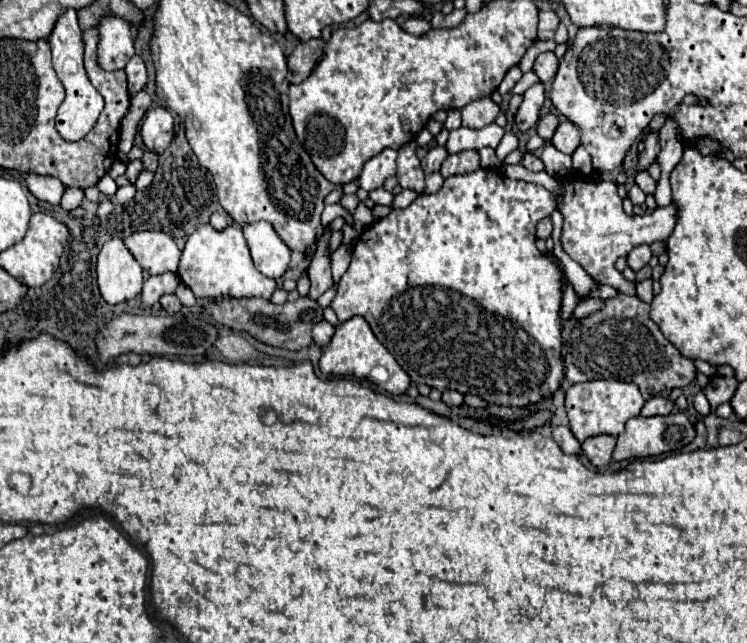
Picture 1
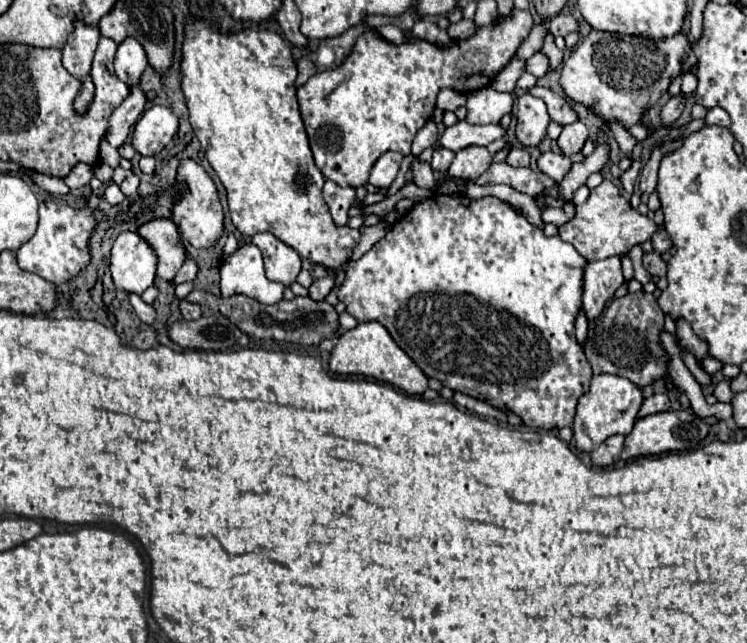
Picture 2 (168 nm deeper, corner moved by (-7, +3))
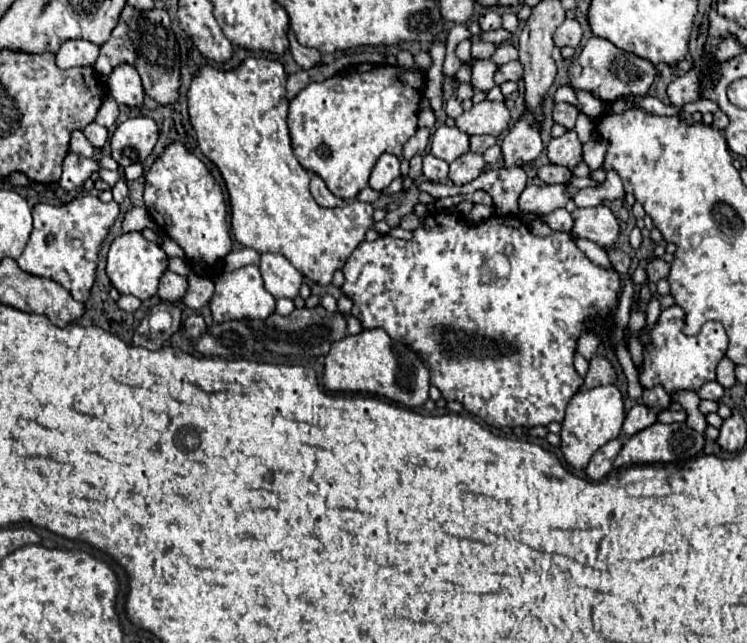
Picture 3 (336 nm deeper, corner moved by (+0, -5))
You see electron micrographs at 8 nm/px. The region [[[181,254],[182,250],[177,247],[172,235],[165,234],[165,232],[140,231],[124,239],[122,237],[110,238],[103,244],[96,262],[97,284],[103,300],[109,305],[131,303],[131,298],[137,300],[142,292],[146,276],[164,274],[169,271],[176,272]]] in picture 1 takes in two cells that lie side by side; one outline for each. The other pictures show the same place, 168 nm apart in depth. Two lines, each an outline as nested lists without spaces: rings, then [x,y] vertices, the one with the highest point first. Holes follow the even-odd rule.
[[[140,231],[132,233],[129,237],[123,239],[123,243],[133,254],[137,263],[141,265],[145,276],[164,274],[164,272],[176,272],[179,265],[182,250],[177,247],[176,241],[172,235],[159,231]]]
[[[122,237],[110,238],[108,242],[103,244],[97,257],[96,276],[99,292],[103,300],[109,305],[131,303],[131,298],[137,300],[140,292],[142,292],[146,278],[141,265],[137,263],[133,254],[129,252],[129,249],[123,243]]]

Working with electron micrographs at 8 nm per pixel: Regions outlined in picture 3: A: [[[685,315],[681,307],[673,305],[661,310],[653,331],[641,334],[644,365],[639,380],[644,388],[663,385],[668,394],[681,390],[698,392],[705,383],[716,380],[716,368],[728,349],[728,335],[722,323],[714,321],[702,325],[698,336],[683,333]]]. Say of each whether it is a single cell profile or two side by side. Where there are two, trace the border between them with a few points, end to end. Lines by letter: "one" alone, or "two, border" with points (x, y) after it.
A: one

